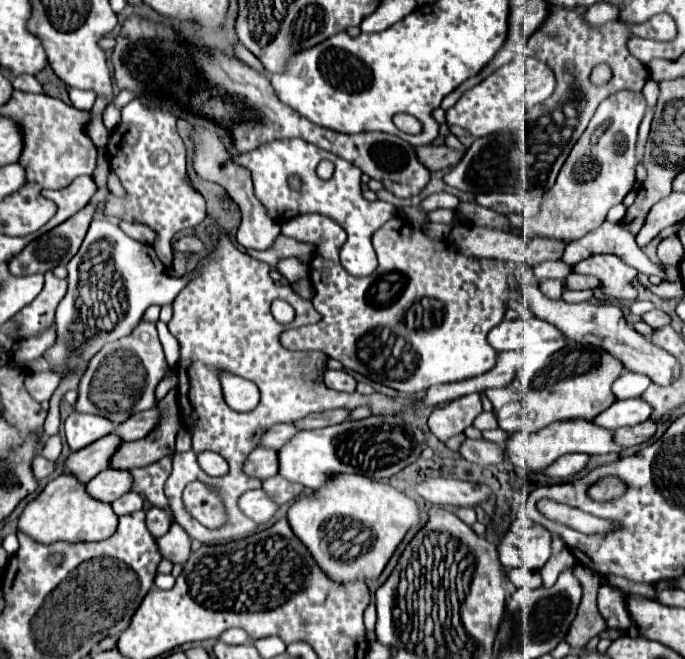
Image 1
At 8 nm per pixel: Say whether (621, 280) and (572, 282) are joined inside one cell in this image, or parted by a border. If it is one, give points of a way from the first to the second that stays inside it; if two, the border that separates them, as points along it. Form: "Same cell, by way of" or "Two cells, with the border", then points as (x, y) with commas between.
Two cells, with the border (573, 271), (579, 274), (588, 274), (589, 276), (595, 276), (602, 282), (601, 288)

